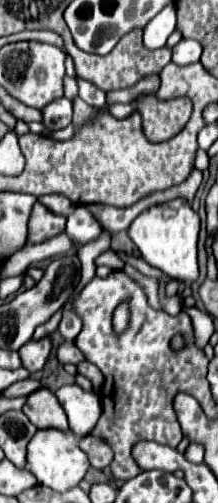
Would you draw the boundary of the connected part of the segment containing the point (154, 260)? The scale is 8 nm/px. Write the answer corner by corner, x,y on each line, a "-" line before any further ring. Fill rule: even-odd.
176,199
172,203
164,203
152,207
150,211
140,213
134,223
130,225
130,239
140,249
142,259
152,267
158,267
162,273
176,281
194,283
200,275
198,271
198,231
200,231
200,217
192,211
190,203
184,199

